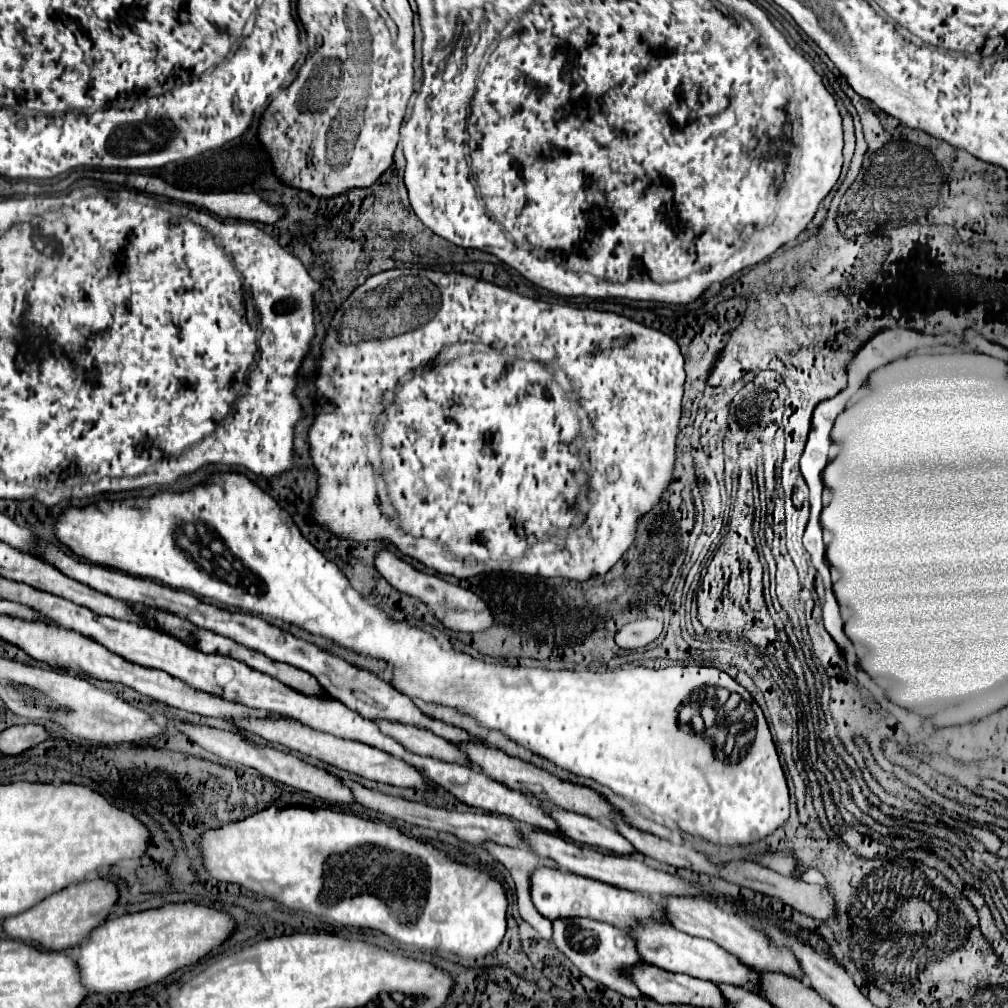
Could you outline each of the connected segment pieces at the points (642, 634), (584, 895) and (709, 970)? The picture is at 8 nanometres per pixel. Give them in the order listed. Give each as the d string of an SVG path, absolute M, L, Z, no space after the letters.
M638 619L626 623L616 631L616 645L622 649L638 649L654 641L662 633L662 621L658 619Z
M554 867L532 869L532 873L530 873L530 897L532 897L534 907L550 921L554 921L556 917L590 917L596 921L612 923L620 929L630 929L634 923L648 919L648 917L658 919L658 921L666 921L662 905L652 901L648 895L618 889L618 887L612 887L608 883L586 879L586 877L566 873L566 871L554 869Z
M640 925L640 929L632 929L630 937L634 937L636 941L636 949L642 961L652 963L660 969L672 971L672 973L686 973L698 979L706 979L712 983L732 983L732 985L740 985L746 989L756 991L756 975L752 971L748 971L748 967L738 961L738 957L728 955L722 947L714 945L708 939L696 939L688 933L680 933L676 927L668 925Z

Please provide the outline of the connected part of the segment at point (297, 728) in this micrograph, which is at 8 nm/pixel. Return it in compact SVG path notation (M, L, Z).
M240 717L240 721L232 721L238 729L244 729L244 731L250 731L270 743L280 743L292 751L300 751L302 755L310 755L310 757L316 757L328 765L334 765L342 771L348 771L348 773L356 773L356 775L362 775L366 779L372 779L372 781L380 781L380 783L390 783L390 785L396 785L396 787L412 787L412 789L424 789L424 777L420 775L418 769L414 769L412 765L376 749L376 747L370 747L366 743L360 743L360 741L350 741L350 739L340 739L340 737L334 737L334 735L328 735L328 733L320 733L320 731L314 731L312 727L296 721L296 719L288 719L288 717L264 717L264 719L256 719L256 717Z

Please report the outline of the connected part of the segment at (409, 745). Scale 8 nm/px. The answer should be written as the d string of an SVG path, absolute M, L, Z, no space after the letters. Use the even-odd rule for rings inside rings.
M380 719L376 723L384 729L386 735L400 741L412 753L472 767L472 763L466 759L464 753L460 753L456 747L452 747L442 737L436 737L428 729L418 729L418 725L404 725L404 723L398 723L398 721L388 721L388 719Z

